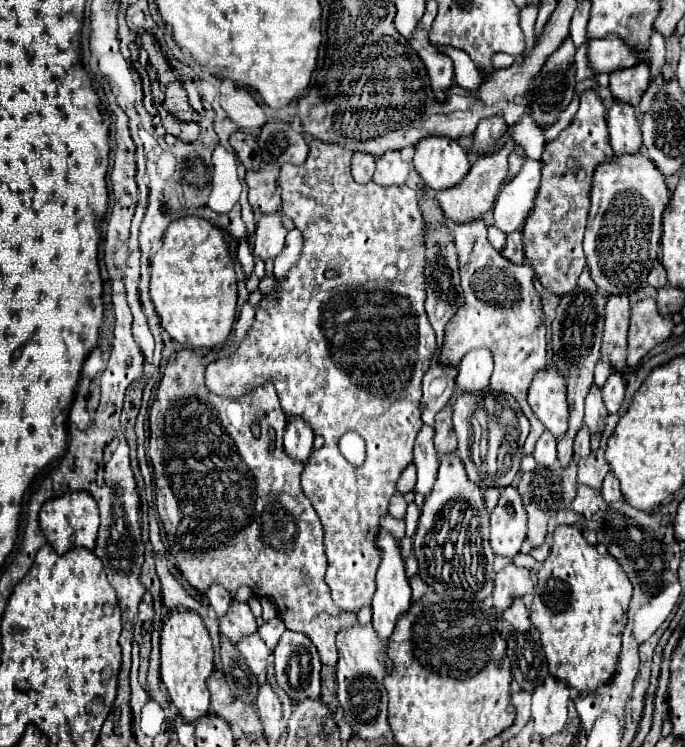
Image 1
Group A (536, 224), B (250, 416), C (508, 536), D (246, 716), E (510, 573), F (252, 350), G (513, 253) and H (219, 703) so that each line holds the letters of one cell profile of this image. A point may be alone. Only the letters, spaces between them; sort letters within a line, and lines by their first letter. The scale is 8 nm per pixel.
A
B
C
D H
E
F
G

